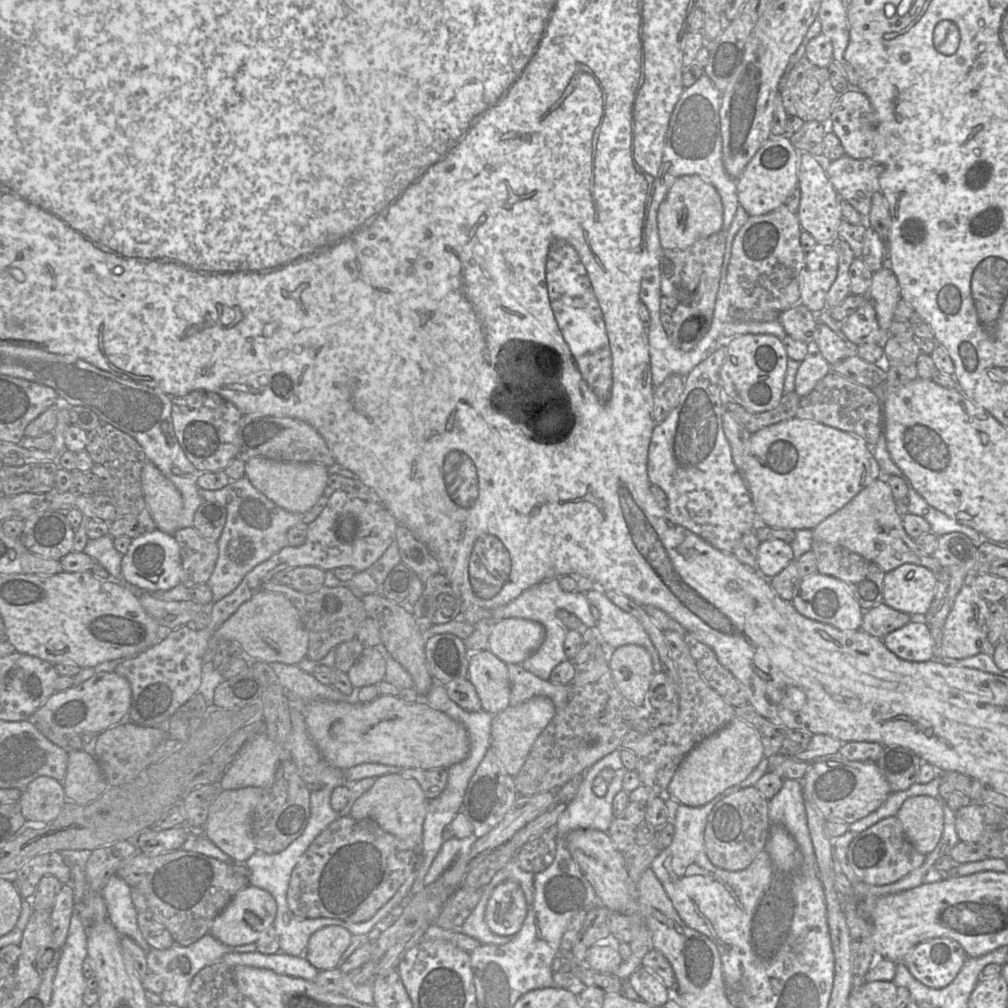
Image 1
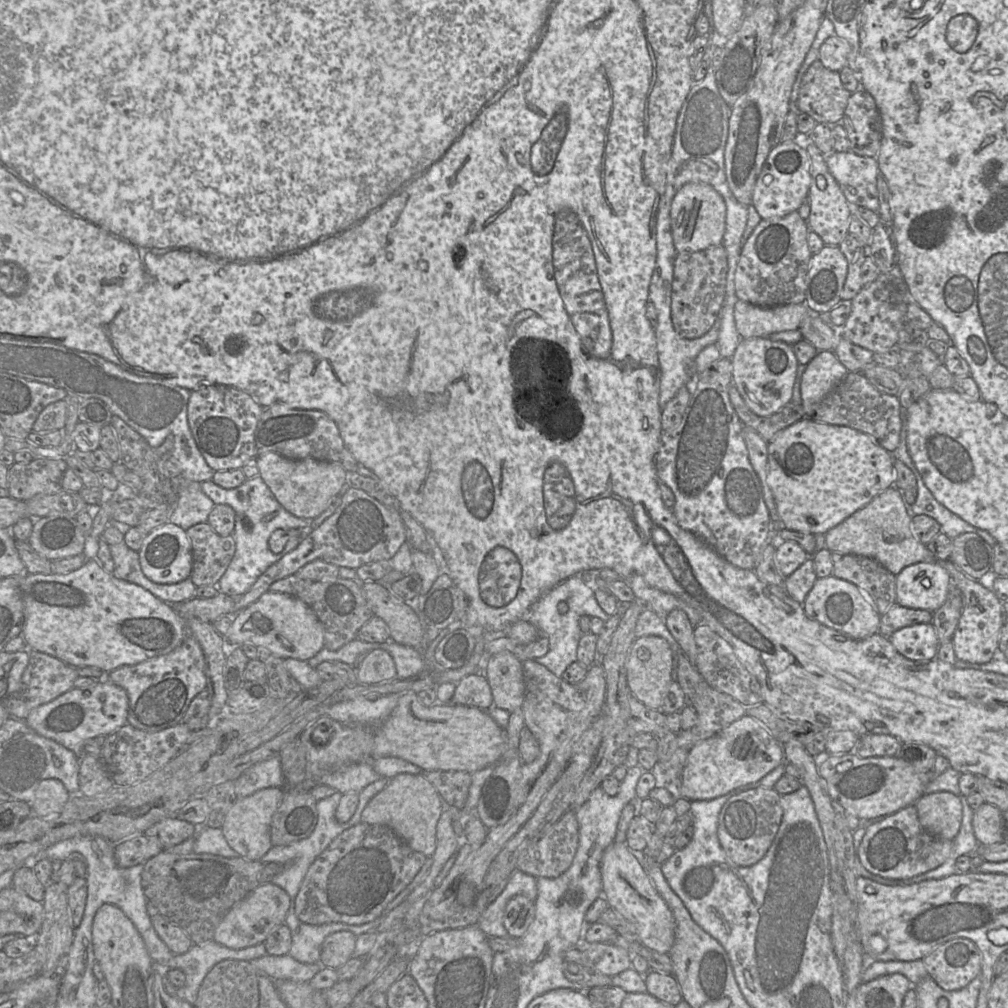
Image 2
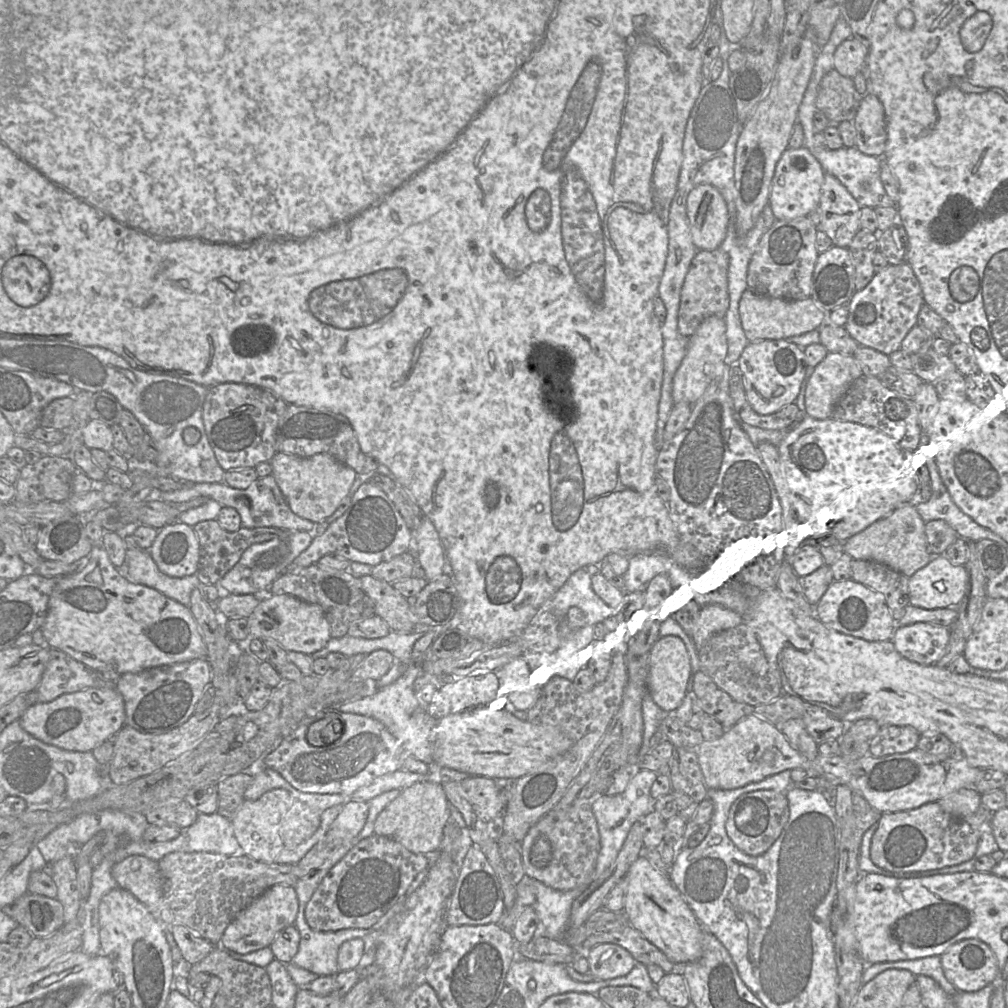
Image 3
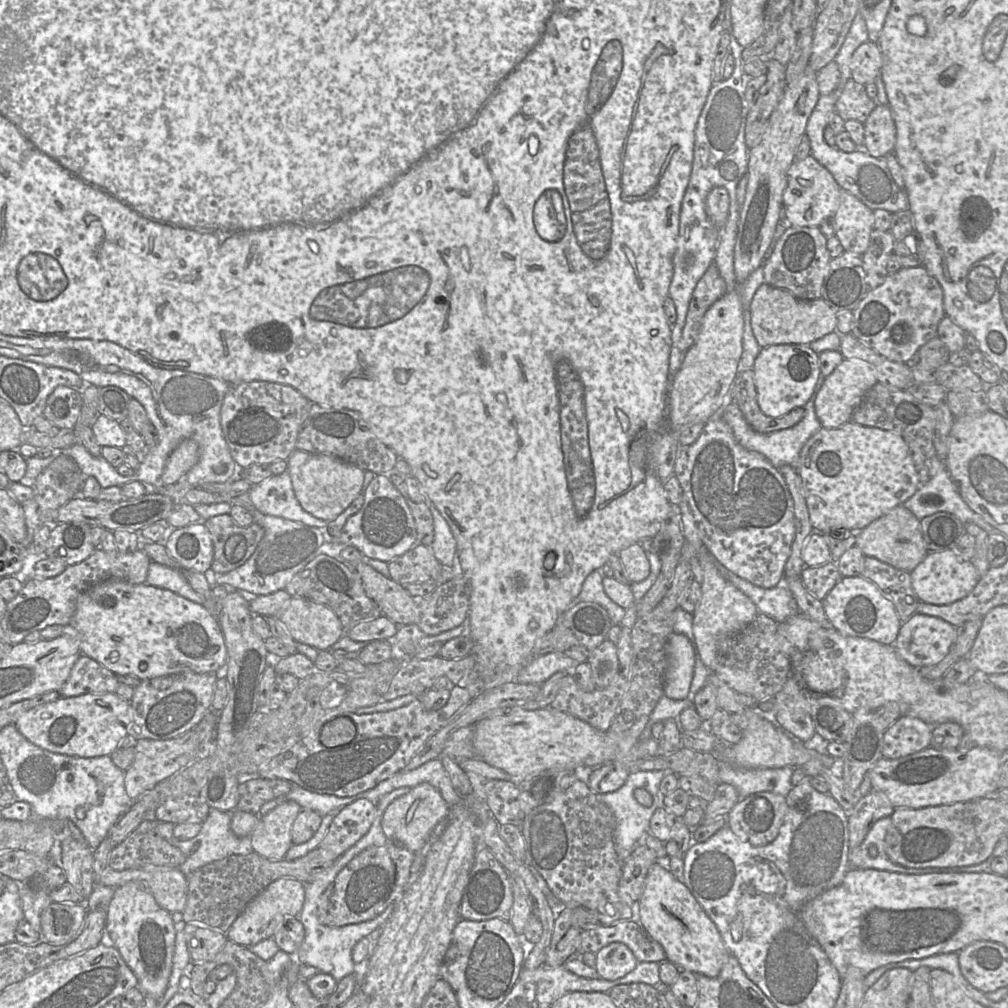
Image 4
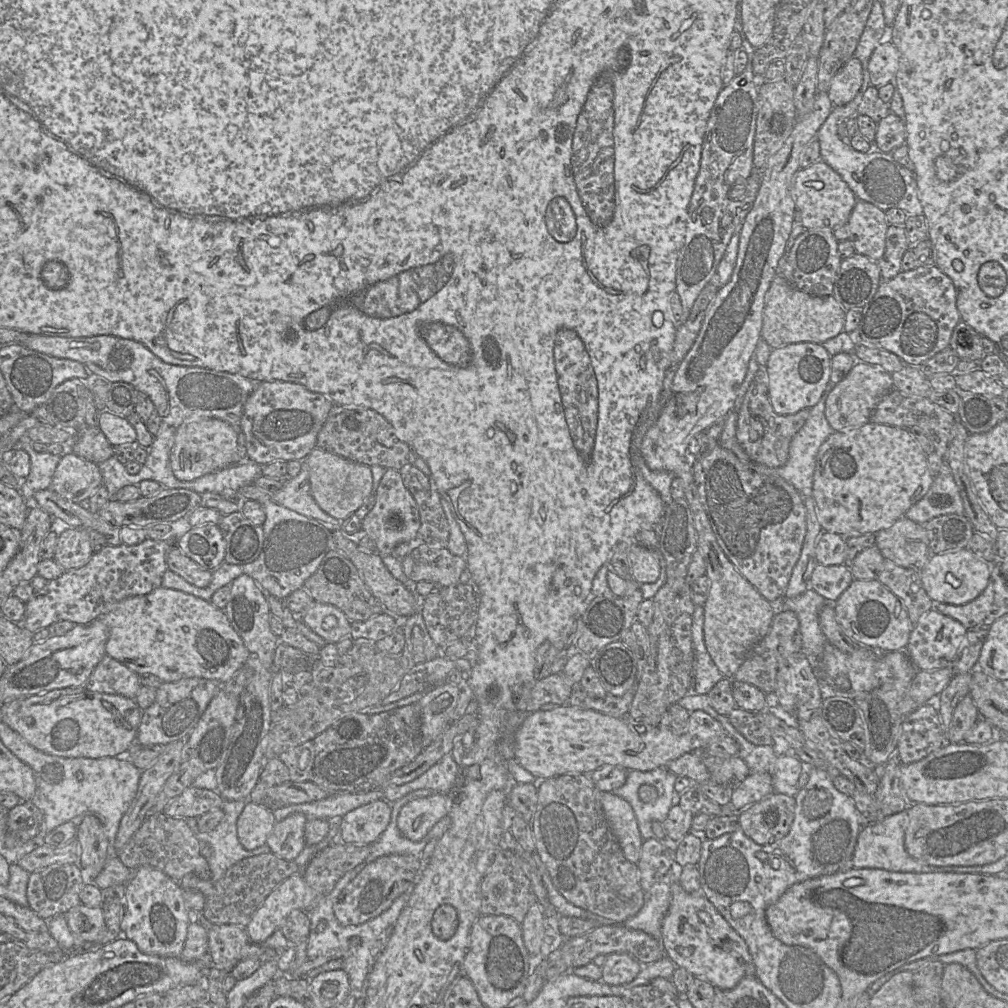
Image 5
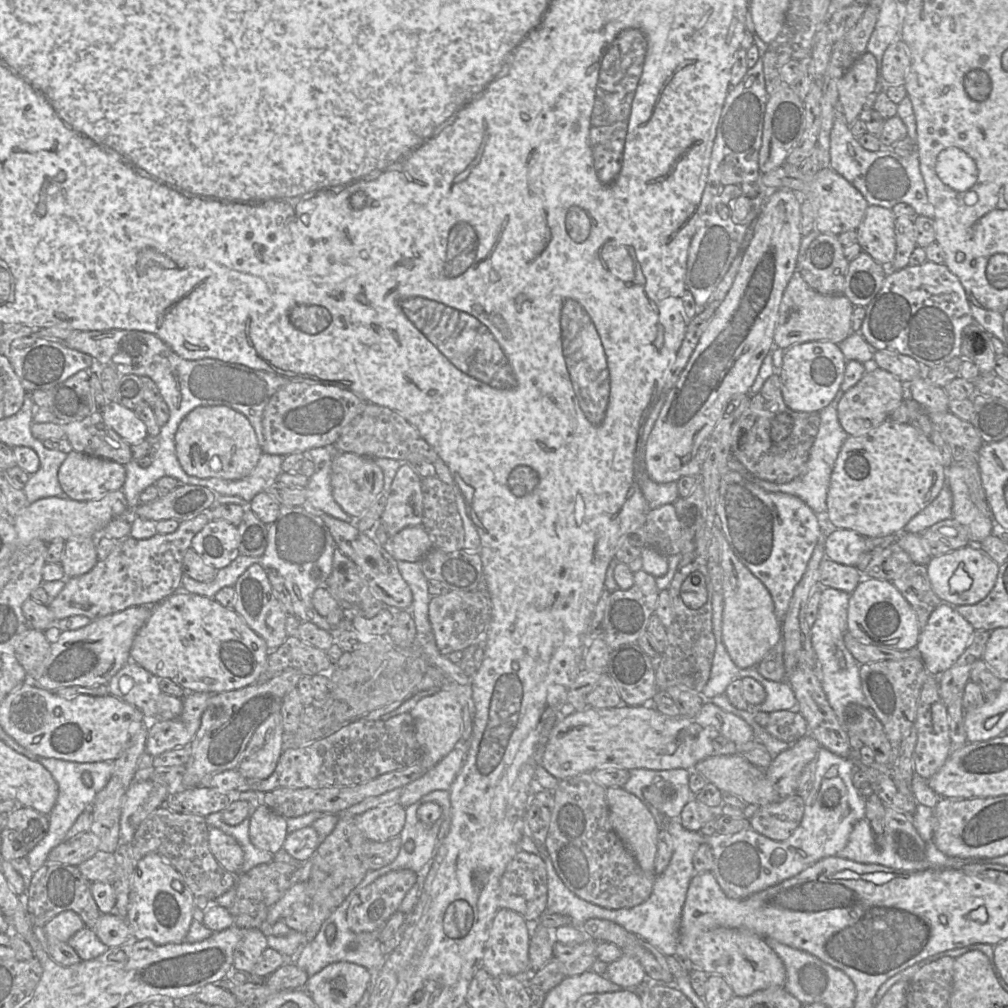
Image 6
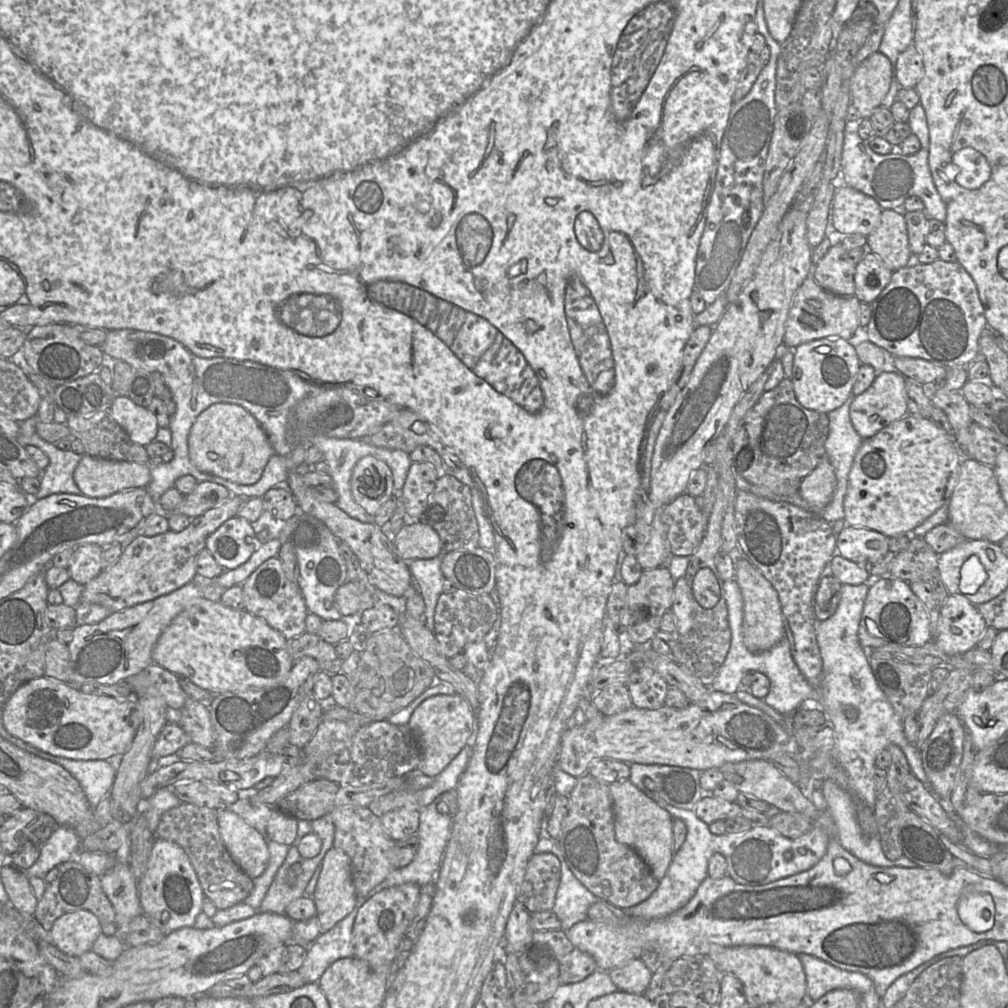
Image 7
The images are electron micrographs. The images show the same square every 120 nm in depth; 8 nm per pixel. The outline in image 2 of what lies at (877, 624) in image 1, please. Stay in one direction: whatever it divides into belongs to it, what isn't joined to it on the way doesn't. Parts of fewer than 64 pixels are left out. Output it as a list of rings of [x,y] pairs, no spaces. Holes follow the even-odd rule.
[[[894,603],[884,614],[881,614],[879,634],[889,637],[895,631],[915,624],[930,623],[933,612],[913,609]]]

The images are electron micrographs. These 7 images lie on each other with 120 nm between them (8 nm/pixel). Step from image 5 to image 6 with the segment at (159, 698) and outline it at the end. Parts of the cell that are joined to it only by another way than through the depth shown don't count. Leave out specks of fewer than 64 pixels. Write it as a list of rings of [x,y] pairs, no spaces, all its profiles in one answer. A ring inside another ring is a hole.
[[[206,692],[189,693],[182,698],[183,710],[178,717],[153,720],[148,727],[146,751],[155,757],[177,747],[190,745],[212,695]]]

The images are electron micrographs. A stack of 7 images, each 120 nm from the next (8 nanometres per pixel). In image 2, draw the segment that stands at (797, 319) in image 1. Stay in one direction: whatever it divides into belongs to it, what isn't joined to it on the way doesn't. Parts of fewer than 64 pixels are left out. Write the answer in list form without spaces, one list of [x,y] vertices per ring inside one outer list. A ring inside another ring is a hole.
[[[810,312],[798,329],[807,342],[818,351],[833,351],[837,347],[842,335],[839,329],[822,321],[817,312]]]

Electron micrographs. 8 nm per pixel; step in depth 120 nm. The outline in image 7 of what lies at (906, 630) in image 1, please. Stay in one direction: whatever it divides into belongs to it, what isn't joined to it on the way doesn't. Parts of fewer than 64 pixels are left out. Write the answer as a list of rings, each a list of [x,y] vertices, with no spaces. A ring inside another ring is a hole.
[[[949,595],[931,641],[948,655],[961,654],[975,648],[987,628],[976,605],[964,597]]]

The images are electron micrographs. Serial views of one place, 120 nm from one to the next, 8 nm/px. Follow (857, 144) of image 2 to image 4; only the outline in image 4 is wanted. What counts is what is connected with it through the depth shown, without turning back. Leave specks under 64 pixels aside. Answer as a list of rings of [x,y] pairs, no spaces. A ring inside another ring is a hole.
[[[877,104],[864,125],[864,146],[873,157],[892,153],[896,145],[896,125],[889,105]]]

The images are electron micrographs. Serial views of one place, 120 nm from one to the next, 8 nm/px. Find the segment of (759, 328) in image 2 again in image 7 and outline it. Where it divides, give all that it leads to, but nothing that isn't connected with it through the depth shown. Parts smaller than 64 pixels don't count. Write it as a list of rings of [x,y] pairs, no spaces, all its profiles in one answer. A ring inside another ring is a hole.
[[[812,276],[807,277],[798,288],[785,325],[784,344],[795,349],[797,346],[821,338],[842,338],[850,340],[859,327],[860,300],[853,296],[839,296],[823,289]]]

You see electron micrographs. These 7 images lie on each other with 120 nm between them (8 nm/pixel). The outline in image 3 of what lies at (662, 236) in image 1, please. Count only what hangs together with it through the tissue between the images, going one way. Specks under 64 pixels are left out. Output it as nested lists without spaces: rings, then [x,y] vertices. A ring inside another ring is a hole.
[[[700,184],[688,196],[688,223],[698,251],[714,250],[724,241],[729,212],[721,193],[709,184]]]

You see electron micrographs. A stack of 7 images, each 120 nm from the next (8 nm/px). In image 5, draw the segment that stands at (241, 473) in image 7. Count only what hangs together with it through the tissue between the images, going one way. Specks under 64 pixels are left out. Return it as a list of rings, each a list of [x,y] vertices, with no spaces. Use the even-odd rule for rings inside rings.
[[[215,418],[189,421],[180,425],[170,452],[173,474],[181,481],[192,481],[244,460],[243,436],[229,423]]]

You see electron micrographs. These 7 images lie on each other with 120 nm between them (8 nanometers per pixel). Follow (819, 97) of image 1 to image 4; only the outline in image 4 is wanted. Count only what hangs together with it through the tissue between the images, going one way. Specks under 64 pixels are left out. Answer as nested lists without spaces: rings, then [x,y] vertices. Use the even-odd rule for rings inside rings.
[[[853,79],[843,80],[835,112],[844,121],[853,119],[863,123],[876,105],[867,95],[864,84]]]

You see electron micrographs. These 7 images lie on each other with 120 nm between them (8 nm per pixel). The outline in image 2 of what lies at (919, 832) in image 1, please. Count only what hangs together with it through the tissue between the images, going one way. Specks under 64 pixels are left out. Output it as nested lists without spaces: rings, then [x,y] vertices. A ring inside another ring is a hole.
[[[948,791],[922,795],[914,803],[922,827],[938,838],[953,840],[962,823],[962,797]]]

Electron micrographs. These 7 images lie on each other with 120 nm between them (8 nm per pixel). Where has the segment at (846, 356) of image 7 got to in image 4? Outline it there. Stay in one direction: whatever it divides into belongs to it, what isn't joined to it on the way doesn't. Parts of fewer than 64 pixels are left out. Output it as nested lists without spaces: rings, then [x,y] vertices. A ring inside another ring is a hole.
[[[776,344],[761,348],[752,370],[759,407],[765,415],[773,418],[804,407],[810,400],[821,374],[819,356],[809,344]]]

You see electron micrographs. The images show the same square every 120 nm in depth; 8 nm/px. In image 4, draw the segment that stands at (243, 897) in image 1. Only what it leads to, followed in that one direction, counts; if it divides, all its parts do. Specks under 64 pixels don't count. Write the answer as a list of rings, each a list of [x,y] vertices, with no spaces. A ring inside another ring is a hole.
[[[289,877],[272,882],[245,907],[232,923],[225,933],[228,941],[241,946],[251,947],[262,940],[273,937],[285,921],[299,916],[304,900],[304,883]]]

